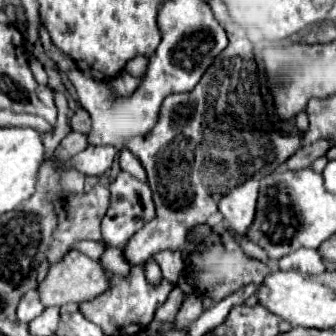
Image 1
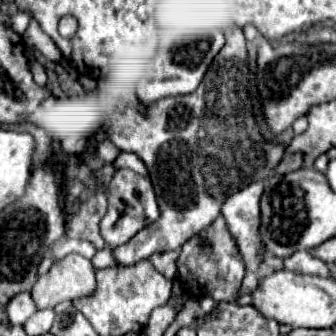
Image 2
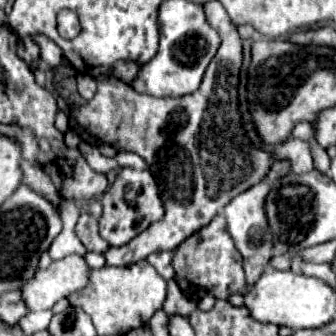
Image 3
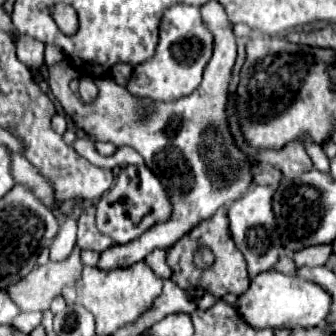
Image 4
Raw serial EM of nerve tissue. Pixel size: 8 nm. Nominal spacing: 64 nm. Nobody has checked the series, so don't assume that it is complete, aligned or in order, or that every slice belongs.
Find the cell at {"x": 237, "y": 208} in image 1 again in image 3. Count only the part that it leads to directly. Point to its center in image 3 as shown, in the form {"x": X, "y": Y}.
{"x": 245, "y": 213}

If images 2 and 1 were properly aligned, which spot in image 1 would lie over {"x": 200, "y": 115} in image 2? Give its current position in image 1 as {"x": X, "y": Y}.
{"x": 200, "y": 115}

